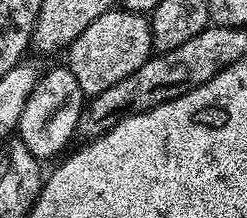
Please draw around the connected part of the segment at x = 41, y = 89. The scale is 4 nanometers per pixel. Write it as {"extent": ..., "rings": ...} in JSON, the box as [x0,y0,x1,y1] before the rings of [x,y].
{"extent":[16,65,87,161],"rings":[[[65,65],[53,67],[46,75],[44,72],[38,78],[35,89],[31,89],[31,97],[27,97],[27,105],[23,105],[23,117],[19,117],[16,134],[39,161],[46,161],[52,155],[60,156],[70,146],[68,143],[72,141],[73,134],[78,134],[86,102],[87,96],[79,89],[75,73],[71,73]]]}

